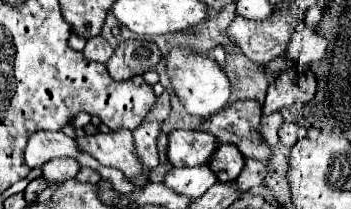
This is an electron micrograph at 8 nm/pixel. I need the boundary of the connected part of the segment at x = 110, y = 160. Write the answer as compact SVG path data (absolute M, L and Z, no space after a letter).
M129 130L77 136L75 144L81 152L87 152L103 166L119 168L127 176L127 180L143 174L143 168L139 166L137 156L135 156L133 134Z

